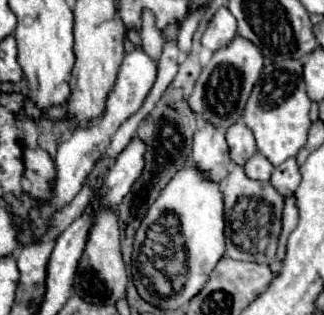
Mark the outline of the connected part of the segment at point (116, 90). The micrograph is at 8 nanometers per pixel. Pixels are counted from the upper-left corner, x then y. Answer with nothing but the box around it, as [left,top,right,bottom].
[29,48,157,236]

